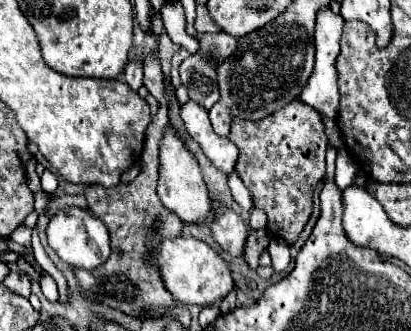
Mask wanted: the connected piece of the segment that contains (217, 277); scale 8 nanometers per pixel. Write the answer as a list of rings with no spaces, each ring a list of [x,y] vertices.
[[[183,236],[165,238],[157,244],[153,252],[155,252],[153,264],[157,264],[165,288],[169,290],[173,300],[181,304],[211,306],[233,290],[231,270],[225,264],[225,260],[211,246],[207,246],[197,238],[183,238]]]

